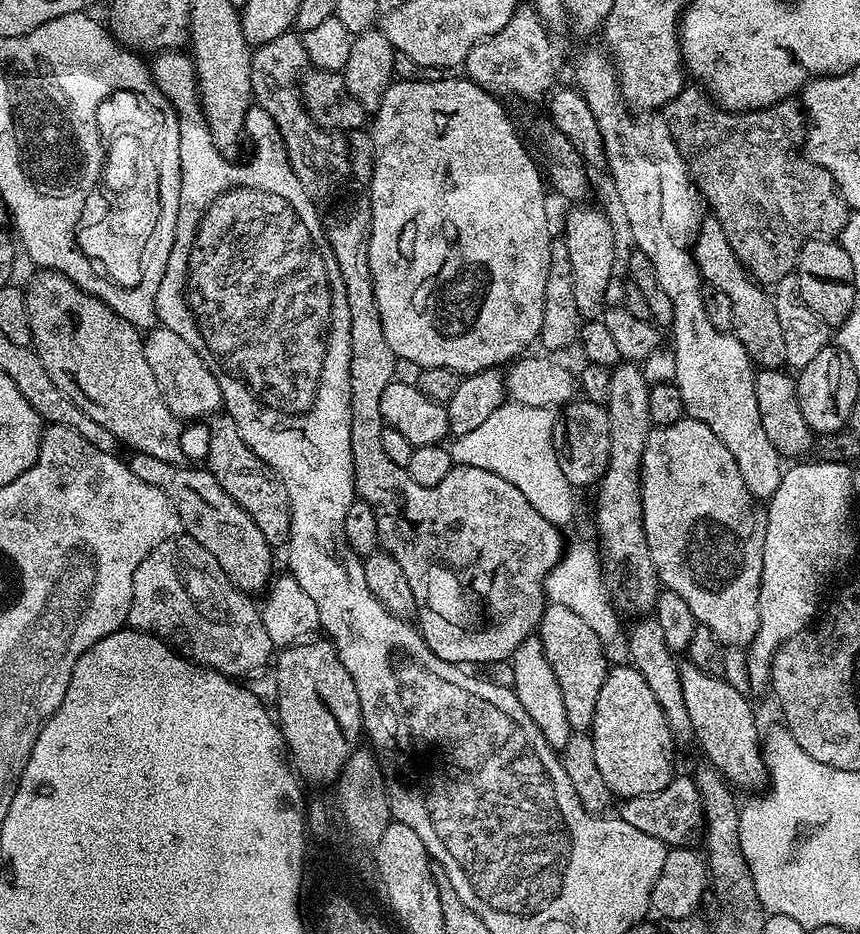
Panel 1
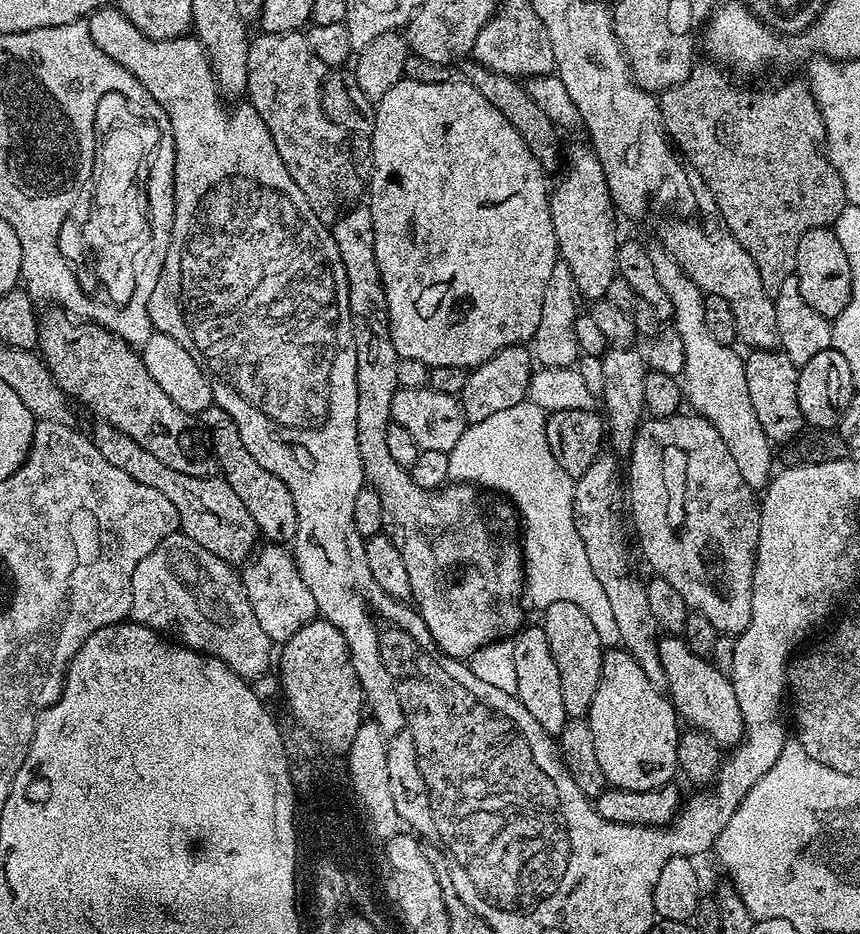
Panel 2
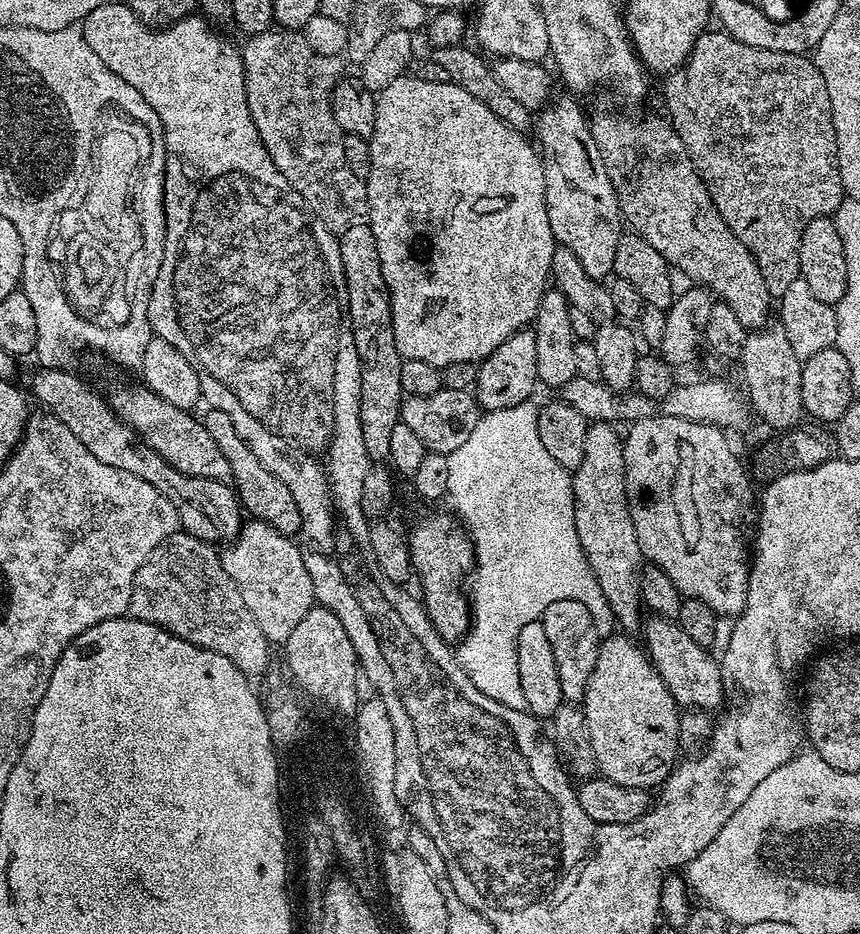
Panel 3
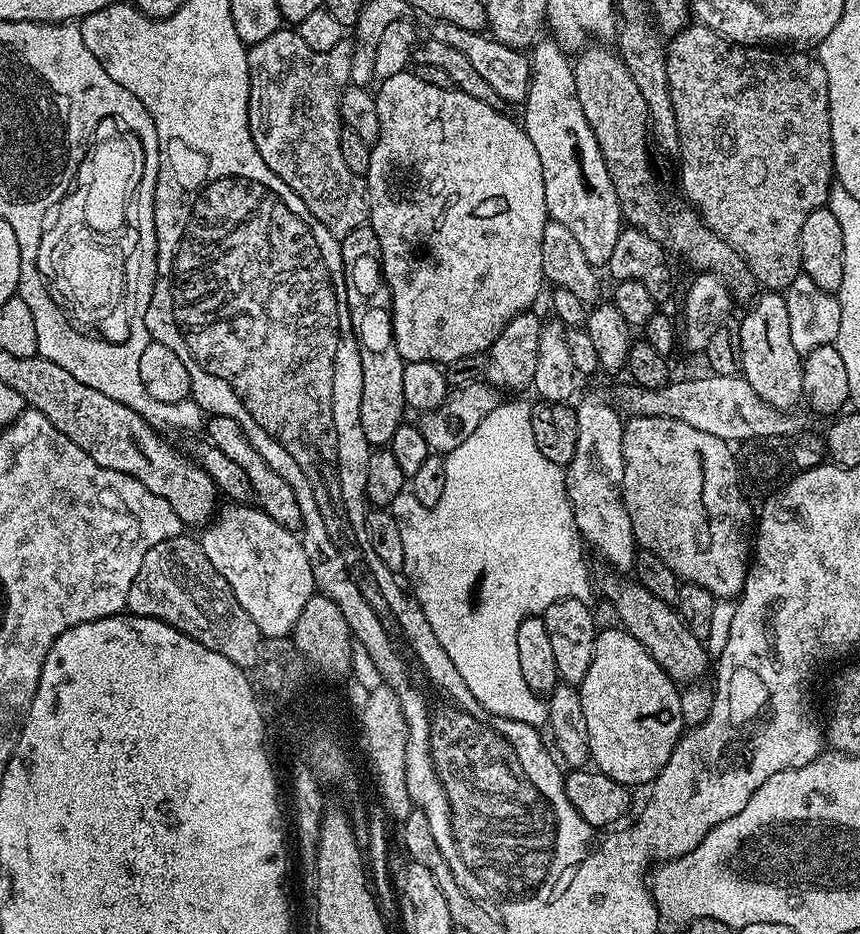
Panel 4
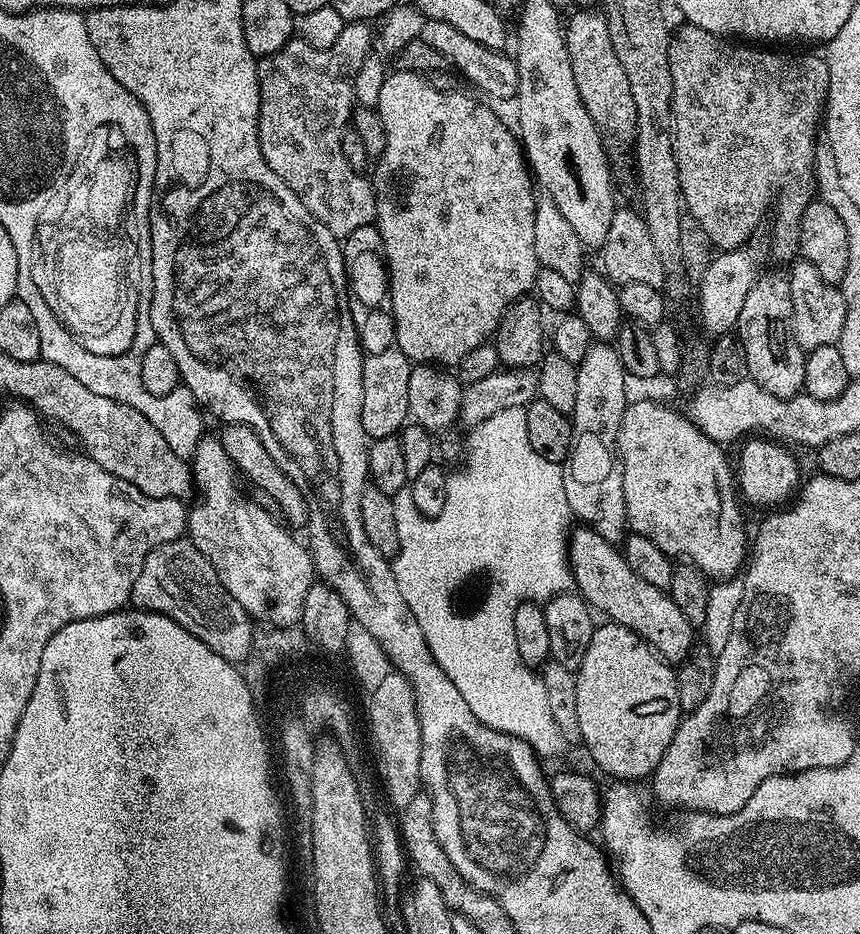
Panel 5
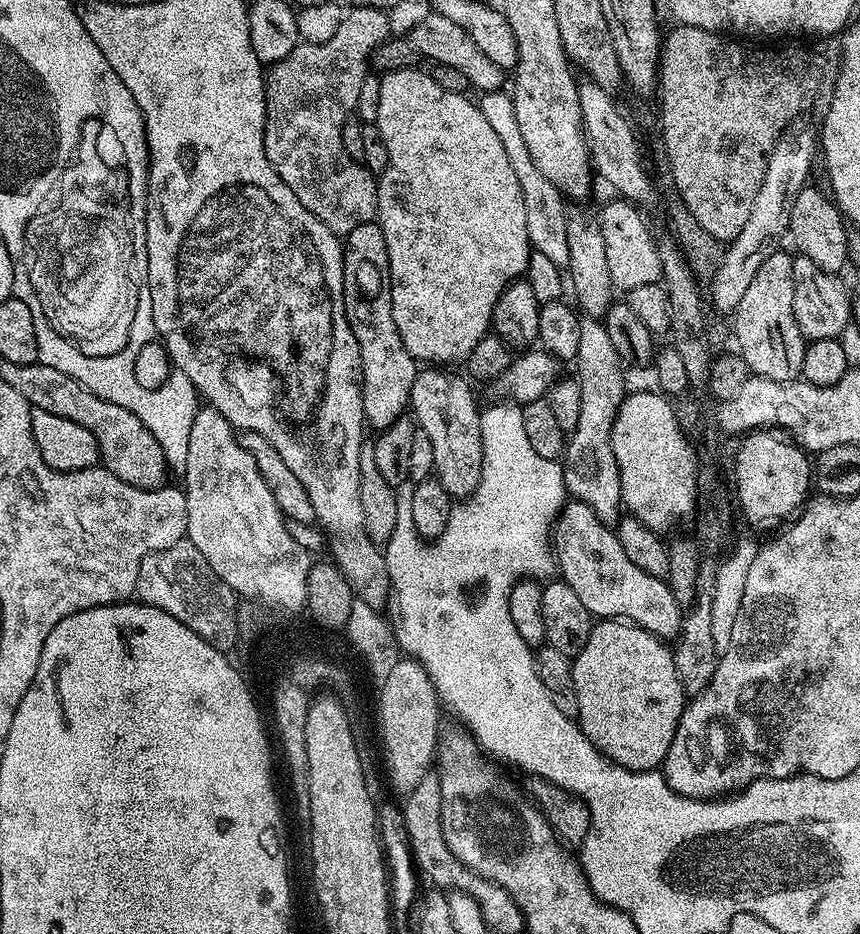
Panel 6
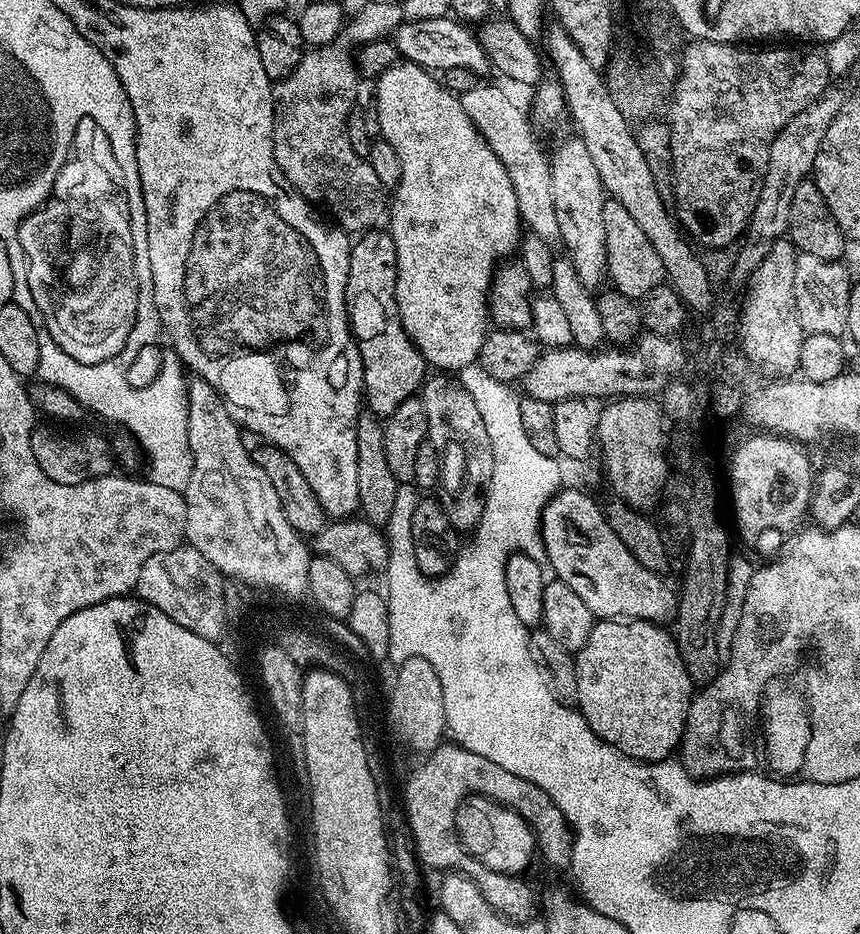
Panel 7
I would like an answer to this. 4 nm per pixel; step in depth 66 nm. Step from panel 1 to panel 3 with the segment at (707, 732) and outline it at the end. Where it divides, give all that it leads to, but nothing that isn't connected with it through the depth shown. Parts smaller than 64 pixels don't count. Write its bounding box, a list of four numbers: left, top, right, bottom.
[642,615,726,713]

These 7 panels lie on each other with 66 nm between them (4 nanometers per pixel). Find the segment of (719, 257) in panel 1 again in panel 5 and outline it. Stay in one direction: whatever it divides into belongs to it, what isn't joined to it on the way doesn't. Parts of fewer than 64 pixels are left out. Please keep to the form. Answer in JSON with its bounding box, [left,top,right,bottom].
[564,12,636,141]

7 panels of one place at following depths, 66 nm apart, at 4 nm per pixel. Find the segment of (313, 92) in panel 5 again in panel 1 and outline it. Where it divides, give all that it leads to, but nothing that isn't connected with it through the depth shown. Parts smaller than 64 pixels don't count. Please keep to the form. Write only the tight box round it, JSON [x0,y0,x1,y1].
[250,30,350,202]

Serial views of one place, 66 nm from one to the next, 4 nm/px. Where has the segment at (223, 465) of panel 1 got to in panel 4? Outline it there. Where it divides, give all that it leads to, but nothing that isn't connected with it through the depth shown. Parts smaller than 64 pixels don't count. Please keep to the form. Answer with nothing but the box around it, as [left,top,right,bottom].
[206,415,304,533]

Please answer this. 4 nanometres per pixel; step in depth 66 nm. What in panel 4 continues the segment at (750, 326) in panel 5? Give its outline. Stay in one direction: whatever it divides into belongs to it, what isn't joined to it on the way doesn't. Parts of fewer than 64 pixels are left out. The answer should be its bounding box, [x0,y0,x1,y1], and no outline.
[738,290,804,410]

